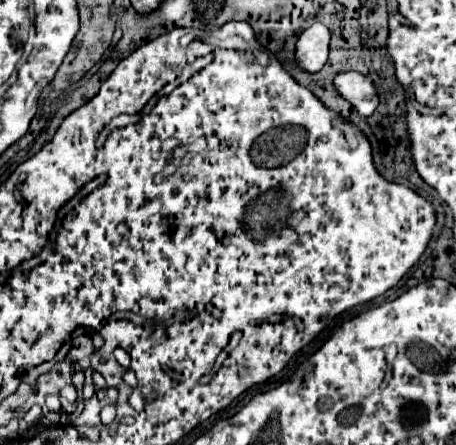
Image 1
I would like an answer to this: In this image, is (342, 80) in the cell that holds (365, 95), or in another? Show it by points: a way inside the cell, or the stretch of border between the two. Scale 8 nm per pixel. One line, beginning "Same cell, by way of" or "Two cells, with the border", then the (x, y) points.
Same cell, by way of (353, 93)

